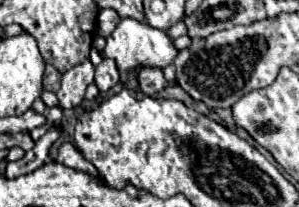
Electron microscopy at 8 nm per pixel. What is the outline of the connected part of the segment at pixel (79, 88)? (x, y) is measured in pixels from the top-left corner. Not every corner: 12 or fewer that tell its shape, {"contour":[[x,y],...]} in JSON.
{"contour":[[84,61],[62,75],[56,95],[63,109],[84,100],[94,65]]}

